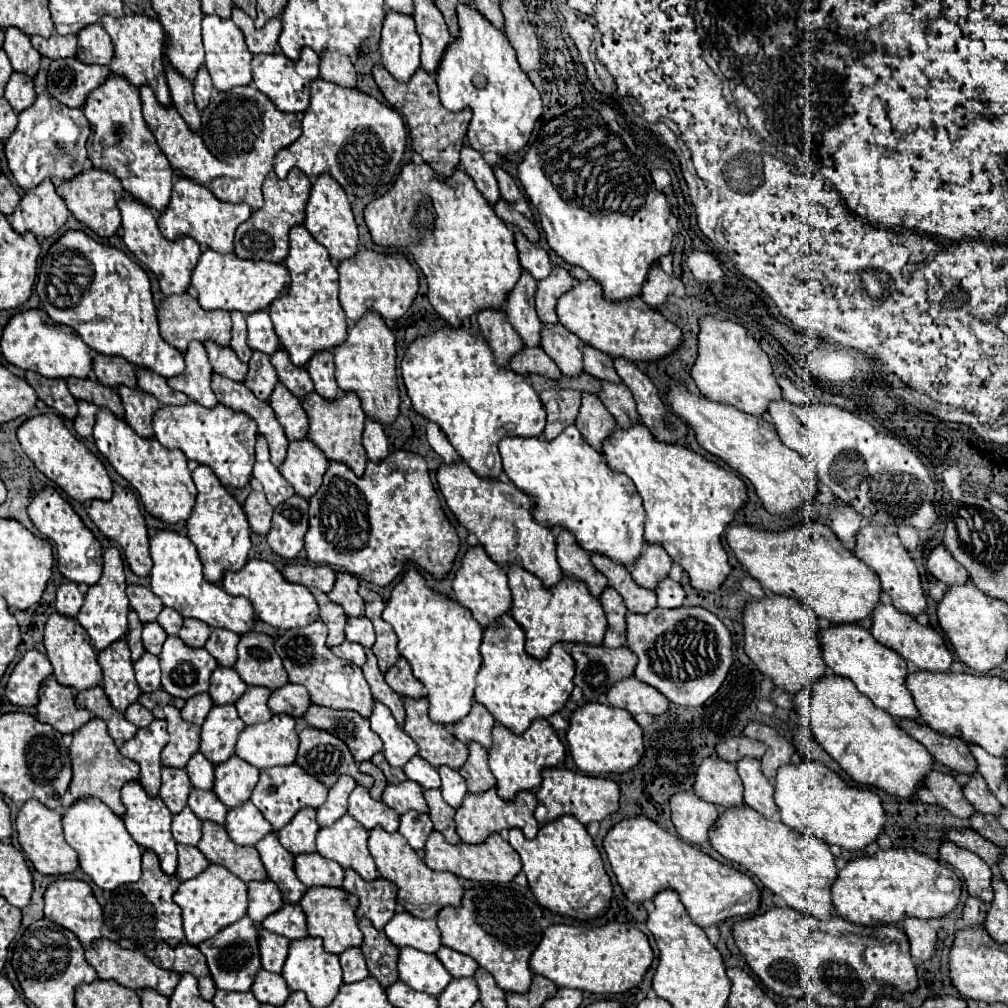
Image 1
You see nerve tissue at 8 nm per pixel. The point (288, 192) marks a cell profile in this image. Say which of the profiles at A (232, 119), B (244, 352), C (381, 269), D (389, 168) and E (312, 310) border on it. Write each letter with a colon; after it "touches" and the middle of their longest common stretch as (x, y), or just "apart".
A: touches (262, 192)
B: apart
C: apart
D: touches (288, 174)
E: touches (288, 240)

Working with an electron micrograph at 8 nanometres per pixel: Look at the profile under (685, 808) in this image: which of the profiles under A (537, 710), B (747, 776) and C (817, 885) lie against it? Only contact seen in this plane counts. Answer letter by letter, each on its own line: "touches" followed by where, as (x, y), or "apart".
A: apart
B: apart
C: touches (712, 827)

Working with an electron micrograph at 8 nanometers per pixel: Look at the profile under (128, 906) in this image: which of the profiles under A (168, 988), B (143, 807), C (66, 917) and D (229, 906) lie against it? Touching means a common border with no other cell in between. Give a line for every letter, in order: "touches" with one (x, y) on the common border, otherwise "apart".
A: touches (134, 949)
B: touches (159, 862)
C: touches (102, 916)
D: touches (180, 911)

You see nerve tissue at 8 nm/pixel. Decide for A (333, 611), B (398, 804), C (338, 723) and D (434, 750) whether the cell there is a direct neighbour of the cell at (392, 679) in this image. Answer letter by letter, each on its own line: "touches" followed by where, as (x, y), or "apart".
A: apart
B: apart
C: apart
D: touches (414, 699)

